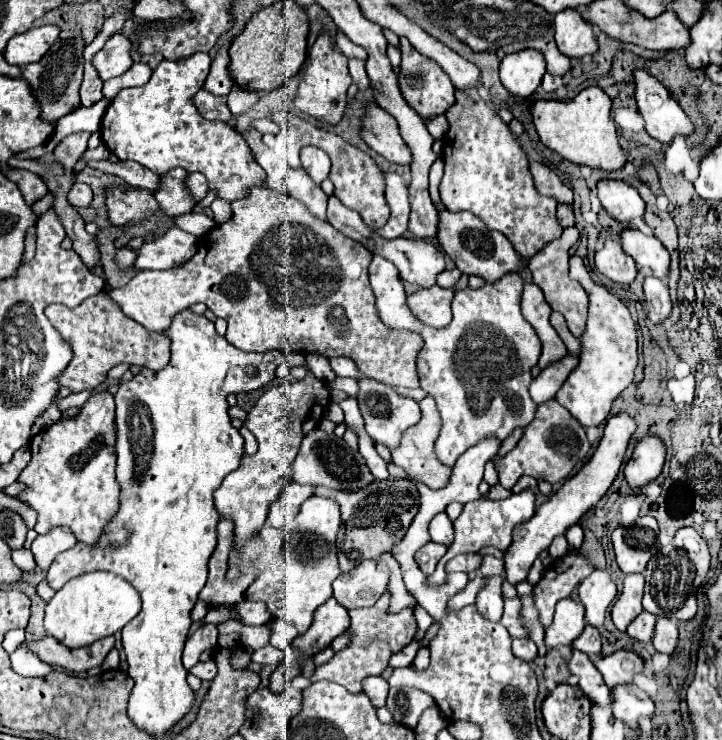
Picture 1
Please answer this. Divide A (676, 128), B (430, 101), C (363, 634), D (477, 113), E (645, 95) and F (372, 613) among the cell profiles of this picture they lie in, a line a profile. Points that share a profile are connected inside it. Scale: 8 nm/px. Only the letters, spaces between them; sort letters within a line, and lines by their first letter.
A E
B
C F
D

